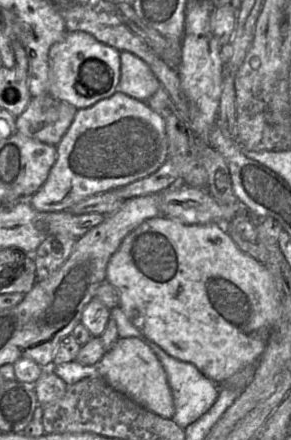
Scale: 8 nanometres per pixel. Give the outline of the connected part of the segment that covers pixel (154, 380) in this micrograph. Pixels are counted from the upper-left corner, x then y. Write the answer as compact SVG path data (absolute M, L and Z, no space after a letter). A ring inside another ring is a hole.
M119 338L97 364L99 377L148 411L166 419L174 415L174 403L166 373L153 351L140 339Z

